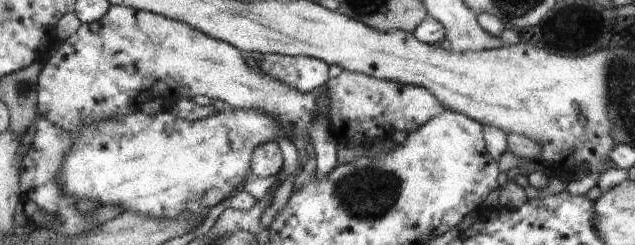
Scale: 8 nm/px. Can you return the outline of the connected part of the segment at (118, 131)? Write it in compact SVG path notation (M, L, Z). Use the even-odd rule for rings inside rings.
M228 109L214 112L208 118L187 121L168 112L146 115L141 111L122 116L112 116L86 124L74 134L73 150L62 162L60 179L62 192L76 196L76 200L91 199L104 206L116 206L120 212L130 212L150 218L176 220L186 212L200 217L198 210L211 208L242 187L252 171L252 154L260 144L283 136L280 124L266 114Z

